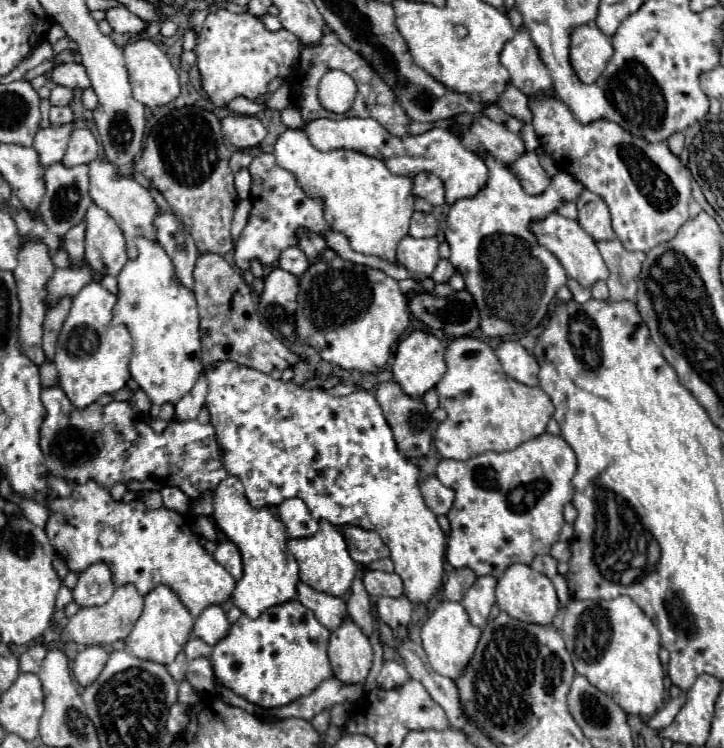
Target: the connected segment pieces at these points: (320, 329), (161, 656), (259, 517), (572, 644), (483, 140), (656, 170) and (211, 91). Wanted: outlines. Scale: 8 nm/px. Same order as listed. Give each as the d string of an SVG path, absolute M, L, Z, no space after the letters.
M332 249L300 277L298 339L314 347L324 361L342 369L362 373L380 371L409 322L408 299L398 289L396 279L378 269L348 263Z
M158 585L144 597L144 611L136 621L132 633L126 637L126 651L138 659L156 661L162 665L172 663L174 657L182 651L184 643L188 641L192 633L192 625L194 625L194 617L182 605L178 595L166 585Z
M230 475L216 487L212 517L242 555L244 575L236 583L236 589L232 593L232 601L236 607L242 609L242 613L256 619L264 609L272 605L296 599L296 585L300 581L298 563L292 557L292 553L288 553L286 549L288 537L276 507L272 505L260 509L252 507L244 495L244 487L240 479Z
M626 595L616 599L588 599L588 601L570 601L566 607L566 617L562 625L562 635L566 649L572 655L572 663L578 675L584 675L594 687L610 695L628 715L650 717L664 705L664 669L658 659L660 635L652 619Z
M480 117L462 137L462 145L474 153L490 153L496 157L500 163L510 165L514 163L520 155L526 153L524 141L506 129L504 123L494 123L488 117Z
M532 97L528 107L532 111L532 125L540 139L540 145L554 159L556 167L560 171L570 173L588 191L604 199L604 203L610 209L612 229L618 235L624 249L648 253L656 245L674 239L678 227L682 227L688 219L688 201L690 201L692 189L690 189L688 167L684 167L680 159L668 149L666 141L658 141L658 143L644 141L642 137L628 133L624 127L608 119L598 119L584 125L572 115L572 111L558 97L542 97L542 99Z
M218 9L208 13L198 33L196 65L208 99L216 107L228 107L234 97L258 99L268 93L268 83L276 77L288 77L298 67L302 43L286 29L268 31L262 21L250 13L230 13Z

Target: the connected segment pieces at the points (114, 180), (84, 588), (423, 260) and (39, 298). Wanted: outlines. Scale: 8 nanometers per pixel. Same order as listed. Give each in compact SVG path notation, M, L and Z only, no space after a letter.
M102 159L90 161L90 197L92 201L102 207L104 211L108 211L108 215L118 223L118 227L122 229L124 237L126 237L126 247L128 247L128 257L134 259L136 257L136 237L148 237L148 239L156 239L156 229L152 225L158 207L150 195L148 189L144 189L142 185L138 185L134 179L120 175L118 169Z
M106 563L90 565L86 571L80 573L80 579L72 589L72 593L74 593L74 601L80 607L104 605L114 593L110 567Z
M410 235L404 237L396 249L396 261L408 267L408 271L416 273L420 279L430 277L436 263L440 261L436 237L428 239L414 239Z
M28 241L20 253L18 253L18 267L14 269L14 279L18 287L18 301L20 301L20 325L18 325L18 343L22 353L34 363L42 365L46 361L44 351L42 351L42 325L44 325L44 315L46 315L46 283L50 281L54 273L52 259L48 255L48 247L42 241Z

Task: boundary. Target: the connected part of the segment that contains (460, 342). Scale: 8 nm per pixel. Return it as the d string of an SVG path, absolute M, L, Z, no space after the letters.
M458 337L446 349L448 371L436 385L440 407L448 417L434 433L434 445L444 459L466 461L486 451L510 451L546 431L554 405L540 387L528 387L502 371L488 343L478 337Z

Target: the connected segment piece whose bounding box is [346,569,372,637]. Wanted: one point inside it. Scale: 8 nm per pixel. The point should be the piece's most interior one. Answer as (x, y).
(358, 605)

